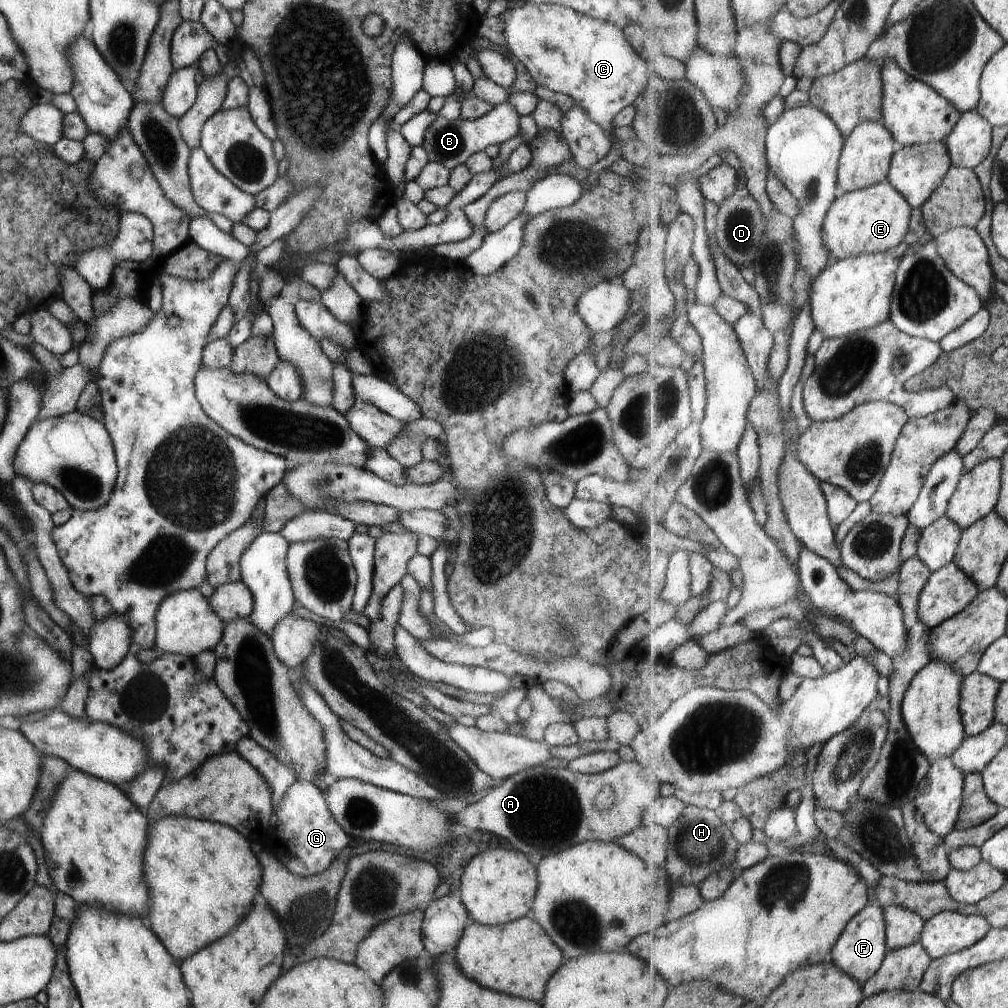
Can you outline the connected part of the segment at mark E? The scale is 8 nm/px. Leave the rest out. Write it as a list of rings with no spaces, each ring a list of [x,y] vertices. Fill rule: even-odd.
[[[889,180],[870,188],[841,193],[824,224],[825,246],[831,252],[828,265],[861,254],[894,250],[909,233],[913,208]]]

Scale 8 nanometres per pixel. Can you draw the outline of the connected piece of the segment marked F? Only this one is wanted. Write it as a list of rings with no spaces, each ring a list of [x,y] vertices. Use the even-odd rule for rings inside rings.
[[[867,906],[858,916],[849,922],[841,939],[833,948],[830,960],[839,970],[849,974],[851,978],[859,980],[863,985],[880,971],[885,958],[888,956],[887,926],[884,918],[884,909],[879,906]]]

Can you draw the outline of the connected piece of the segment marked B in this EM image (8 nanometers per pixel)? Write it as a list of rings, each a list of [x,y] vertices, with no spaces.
[[[501,102],[491,106],[489,112],[475,120],[445,120],[436,114],[435,120],[425,130],[422,147],[427,154],[429,162],[441,164],[445,170],[451,171],[455,166],[464,163],[467,157],[483,151],[491,144],[502,144],[504,141],[515,137],[519,131],[519,114],[511,108],[511,104]]]

